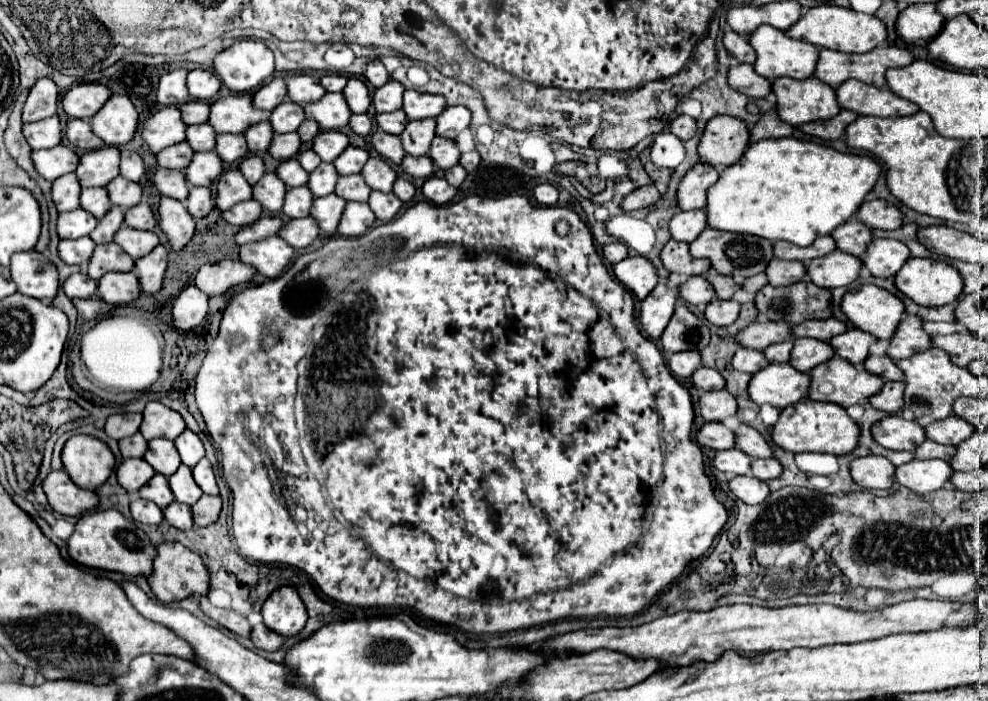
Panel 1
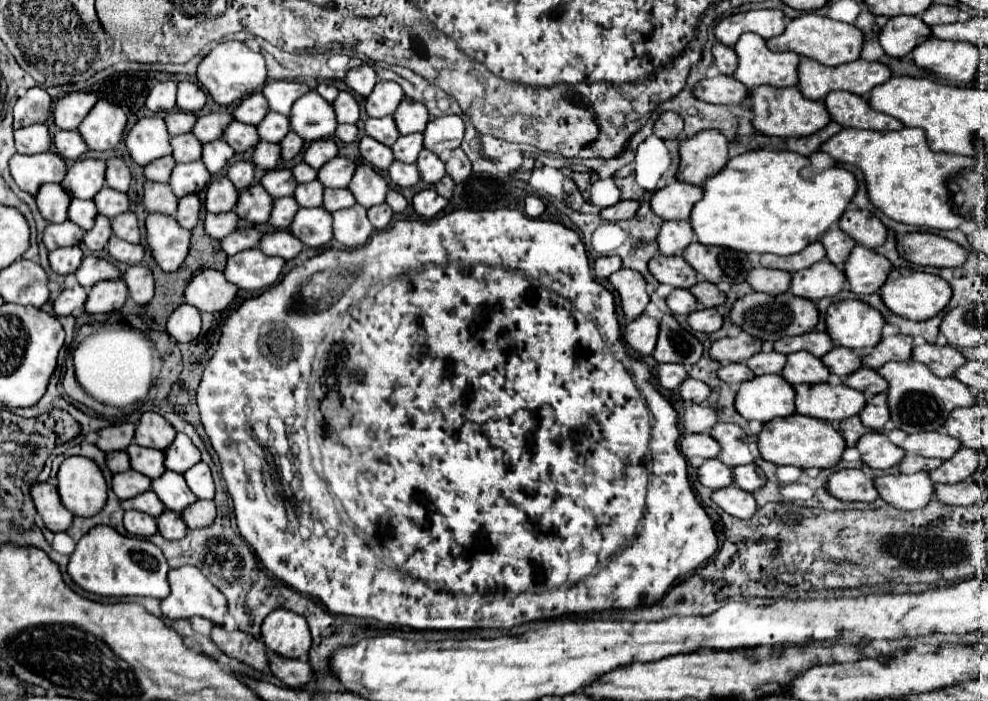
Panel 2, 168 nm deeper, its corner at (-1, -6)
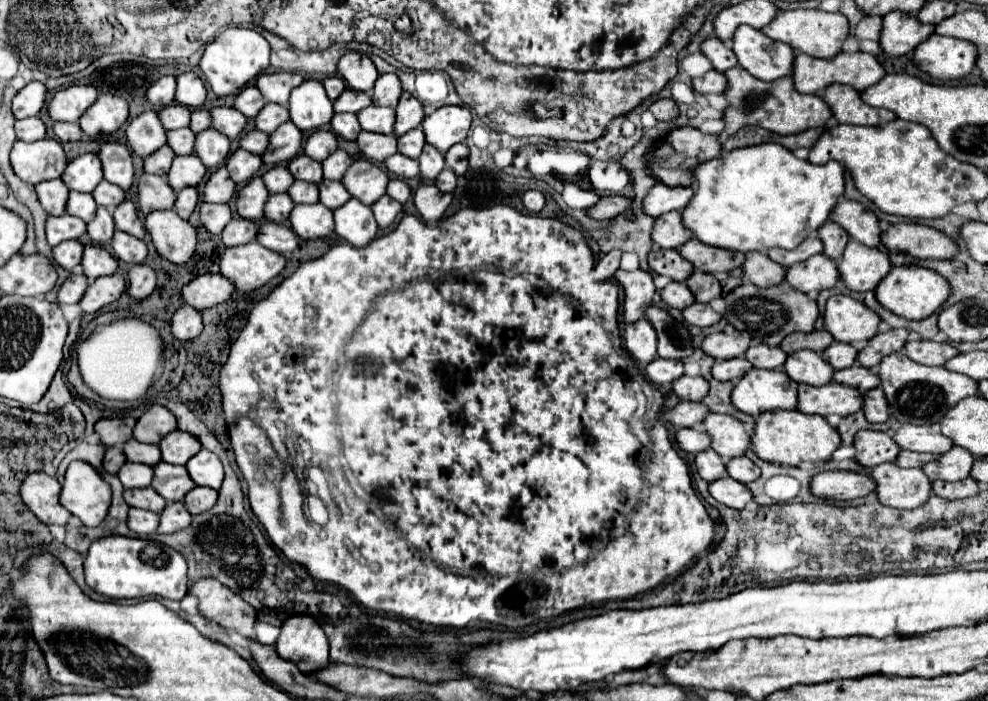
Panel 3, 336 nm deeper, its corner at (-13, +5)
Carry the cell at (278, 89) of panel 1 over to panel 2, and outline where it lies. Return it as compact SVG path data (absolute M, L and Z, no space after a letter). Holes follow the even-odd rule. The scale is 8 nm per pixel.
M252 93L238 105L238 109L234 111L234 117L236 117L236 121L248 123L248 125L258 125L268 111L270 111L270 107L266 105L266 97L262 97L262 93Z

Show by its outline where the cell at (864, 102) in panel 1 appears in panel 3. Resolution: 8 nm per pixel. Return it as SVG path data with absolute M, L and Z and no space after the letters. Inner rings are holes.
M832 84L824 88L822 100L828 104L828 108L832 110L832 116L839 124L880 126L896 118L890 110L862 104L860 92L844 84Z

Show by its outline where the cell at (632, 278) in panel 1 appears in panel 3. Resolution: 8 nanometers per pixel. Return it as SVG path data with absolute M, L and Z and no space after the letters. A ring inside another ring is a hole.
M618 270L614 278L624 288L624 304L622 304L624 322L630 324L630 322L640 320L654 296L652 276L644 270L634 270L634 272Z

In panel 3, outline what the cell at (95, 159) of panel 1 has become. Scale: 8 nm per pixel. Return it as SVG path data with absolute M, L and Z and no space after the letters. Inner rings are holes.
M84 154L72 160L62 172L62 182L76 192L92 192L102 180L102 164L96 154Z

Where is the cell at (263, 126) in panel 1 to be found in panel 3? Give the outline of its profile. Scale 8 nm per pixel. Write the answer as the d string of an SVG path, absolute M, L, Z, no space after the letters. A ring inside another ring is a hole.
M212 108L212 128L228 138L238 138L246 126L246 116L238 114L236 108Z

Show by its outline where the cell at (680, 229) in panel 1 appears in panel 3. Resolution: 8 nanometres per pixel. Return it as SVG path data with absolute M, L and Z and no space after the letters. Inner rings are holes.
M666 212L656 218L654 228L652 228L652 240L660 248L672 248L678 250L682 242L688 242L692 238L690 230L682 226L682 216L680 212Z

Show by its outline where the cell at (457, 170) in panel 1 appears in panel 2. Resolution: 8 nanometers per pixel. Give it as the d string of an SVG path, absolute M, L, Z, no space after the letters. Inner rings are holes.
M446 175L442 181L438 181L438 183L436 183L436 191L438 191L442 197L446 197L446 199L450 199L450 197L452 197L454 187L456 187L456 183L452 181L452 177L450 177L450 175Z

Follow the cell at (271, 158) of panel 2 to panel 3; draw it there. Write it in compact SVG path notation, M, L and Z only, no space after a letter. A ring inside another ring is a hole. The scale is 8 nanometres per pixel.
M252 130L252 132L244 134L240 140L240 148L248 150L252 154L262 154L266 150L266 146L268 146L268 136L260 130Z

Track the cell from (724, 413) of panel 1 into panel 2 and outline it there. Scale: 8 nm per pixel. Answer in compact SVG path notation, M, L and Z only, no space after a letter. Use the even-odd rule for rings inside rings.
M688 405L684 413L684 429L688 433L708 433L718 421L718 411L708 405Z

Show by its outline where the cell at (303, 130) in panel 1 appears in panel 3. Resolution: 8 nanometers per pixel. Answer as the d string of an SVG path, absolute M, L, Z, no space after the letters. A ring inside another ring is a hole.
M284 122L282 126L278 126L278 130L274 130L274 134L270 134L270 146L260 158L262 164L290 162L294 156L298 156L300 148L302 148L302 132L292 122Z

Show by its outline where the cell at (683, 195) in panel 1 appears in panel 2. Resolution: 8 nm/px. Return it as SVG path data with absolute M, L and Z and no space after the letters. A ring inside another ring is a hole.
M674 181L652 195L652 209L662 219L688 219L690 209L702 197L702 187L686 181Z

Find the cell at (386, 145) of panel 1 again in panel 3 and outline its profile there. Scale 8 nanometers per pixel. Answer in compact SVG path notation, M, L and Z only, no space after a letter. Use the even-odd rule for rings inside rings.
M364 130L358 134L356 144L358 144L358 150L370 162L382 162L384 158L392 156L398 148L398 142L392 134L384 136L384 134L374 134L374 132L364 132Z

